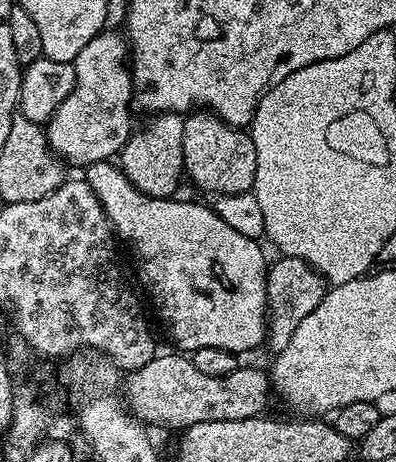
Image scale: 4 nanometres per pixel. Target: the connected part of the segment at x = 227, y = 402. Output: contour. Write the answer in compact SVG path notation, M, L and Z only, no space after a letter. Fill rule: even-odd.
M159 353L139 370L125 375L124 405L139 422L150 428L185 428L208 424L212 420L257 418L267 413L266 405L272 399L272 383L265 369L253 370L243 365L228 376L207 376L205 372L199 372L185 353L173 353Z

